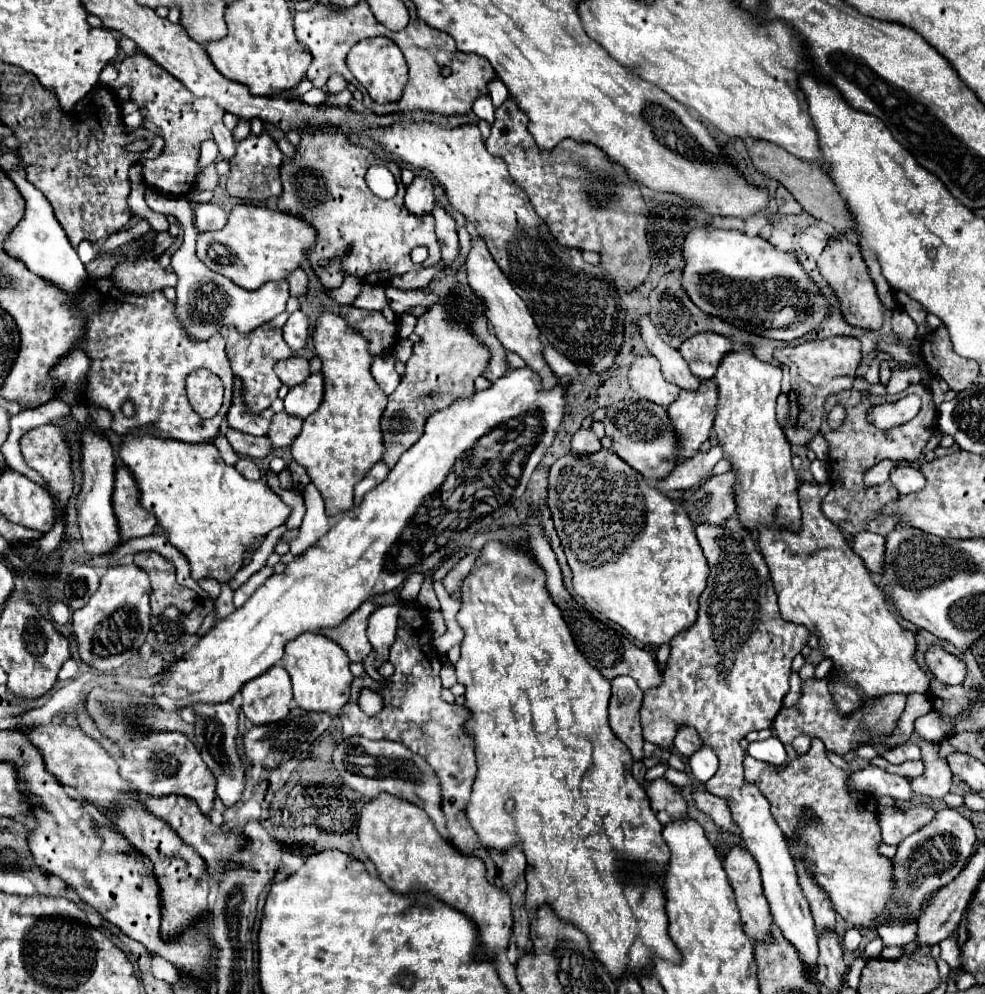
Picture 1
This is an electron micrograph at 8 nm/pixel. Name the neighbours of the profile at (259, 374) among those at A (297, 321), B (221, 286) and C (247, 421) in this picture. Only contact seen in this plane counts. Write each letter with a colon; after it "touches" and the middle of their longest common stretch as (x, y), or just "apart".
A: touches (286, 341)
B: touches (242, 333)
C: touches (243, 398)

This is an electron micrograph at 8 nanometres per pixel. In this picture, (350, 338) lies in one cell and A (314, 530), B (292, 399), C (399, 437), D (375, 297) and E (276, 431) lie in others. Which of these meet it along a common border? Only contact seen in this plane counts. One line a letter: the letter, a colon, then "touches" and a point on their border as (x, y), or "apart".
A: touches (322, 500)
B: touches (322, 397)
C: touches (381, 428)
D: apart
E: touches (299, 433)

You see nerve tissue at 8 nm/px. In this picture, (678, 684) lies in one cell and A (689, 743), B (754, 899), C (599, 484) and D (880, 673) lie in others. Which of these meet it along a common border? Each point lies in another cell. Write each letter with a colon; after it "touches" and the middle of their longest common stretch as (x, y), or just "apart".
A: touches (692, 728)
B: touches (761, 883)
C: touches (704, 587)
D: touches (774, 589)

